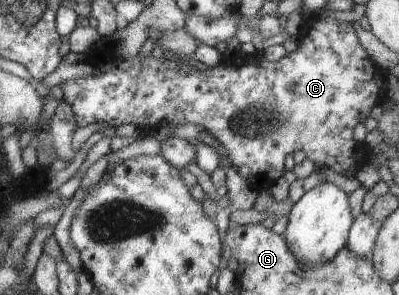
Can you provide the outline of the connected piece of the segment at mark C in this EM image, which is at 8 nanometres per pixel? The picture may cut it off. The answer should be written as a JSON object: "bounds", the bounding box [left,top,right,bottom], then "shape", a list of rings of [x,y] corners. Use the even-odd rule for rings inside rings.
{"bounds":[59,16,379,192],"shape":[[[311,16],[304,20],[304,24],[300,27],[300,31],[297,35],[299,47],[293,51],[293,53],[288,53],[283,59],[279,59],[277,63],[270,63],[267,59],[264,59],[263,54],[255,55],[251,62],[249,61],[238,61],[236,59],[224,61],[219,66],[207,66],[206,68],[200,64],[197,64],[193,58],[185,57],[185,60],[179,59],[169,53],[169,51],[164,52],[161,59],[155,59],[152,55],[143,56],[139,53],[135,53],[135,57],[123,57],[122,59],[116,59],[113,55],[103,55],[105,48],[99,46],[95,51],[89,54],[91,64],[94,69],[94,74],[92,76],[88,75],[86,78],[79,79],[69,79],[61,83],[59,86],[62,88],[64,100],[66,100],[72,107],[75,113],[75,120],[77,121],[77,126],[85,127],[87,125],[95,123],[107,123],[113,124],[115,126],[121,126],[124,124],[133,124],[141,132],[150,132],[155,130],[158,126],[162,126],[163,121],[167,121],[173,126],[182,124],[194,124],[199,125],[202,129],[205,129],[213,138],[218,140],[225,147],[227,157],[231,161],[231,166],[235,167],[235,170],[245,181],[249,187],[253,187],[255,191],[263,192],[264,190],[270,190],[272,185],[281,177],[281,175],[286,172],[284,169],[285,157],[289,153],[294,153],[295,151],[303,151],[315,164],[316,170],[326,169],[333,173],[337,172],[338,175],[343,175],[343,177],[356,178],[358,171],[361,167],[357,166],[359,163],[363,164],[365,159],[361,159],[363,155],[357,155],[357,141],[353,137],[353,132],[355,127],[359,123],[363,124],[365,119],[370,117],[373,107],[377,106],[377,101],[379,101],[379,69],[375,67],[375,64],[370,59],[367,51],[361,46],[358,39],[358,35],[351,24],[336,21],[335,19],[319,18],[318,16]],[[185,66],[189,67],[189,72],[186,73],[181,71],[180,68]]]}

